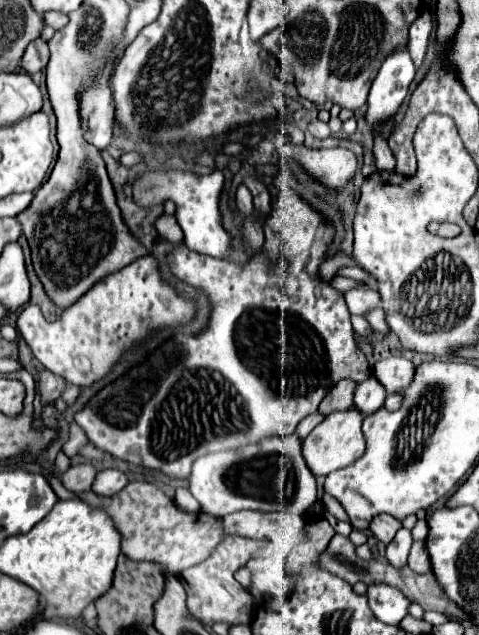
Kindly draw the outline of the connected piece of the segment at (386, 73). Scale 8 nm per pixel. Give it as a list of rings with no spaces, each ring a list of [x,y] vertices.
[[[408,46],[394,50],[394,54],[384,60],[368,96],[366,120],[370,126],[378,126],[398,112],[400,104],[408,94],[408,86],[414,78],[414,72],[416,66],[410,58]]]

